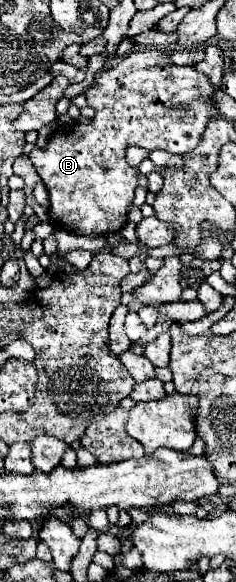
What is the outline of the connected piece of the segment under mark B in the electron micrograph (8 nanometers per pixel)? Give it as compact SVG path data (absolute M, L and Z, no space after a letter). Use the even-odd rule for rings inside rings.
M159 50L131 52L119 58L117 66L103 70L93 86L85 92L87 104L95 110L91 124L63 124L57 128L53 138L47 142L45 150L37 146L29 154L41 180L49 190L49 214L51 222L59 230L75 234L111 234L119 232L127 222L129 206L133 204L133 190L137 184L137 168L131 168L125 160L125 150L129 146L141 146L147 150L165 150L171 154L187 154L199 142L213 116L219 108L211 100L213 84L193 66L175 66L169 54Z

